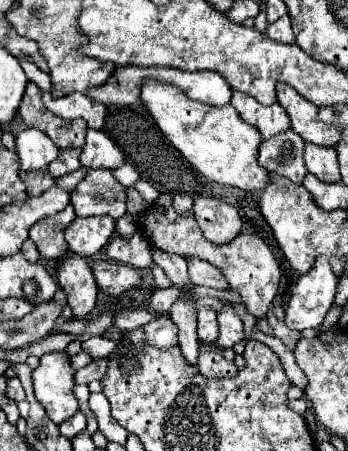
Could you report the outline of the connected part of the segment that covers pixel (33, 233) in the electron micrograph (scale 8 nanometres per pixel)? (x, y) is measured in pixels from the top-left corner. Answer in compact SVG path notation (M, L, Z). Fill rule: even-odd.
M68 204L68 208L64 208L62 212L50 216L50 218L44 218L30 228L30 238L34 240L38 252L44 260L58 260L60 256L64 256L68 252L68 244L64 240L64 228L74 218L76 218L74 208Z

